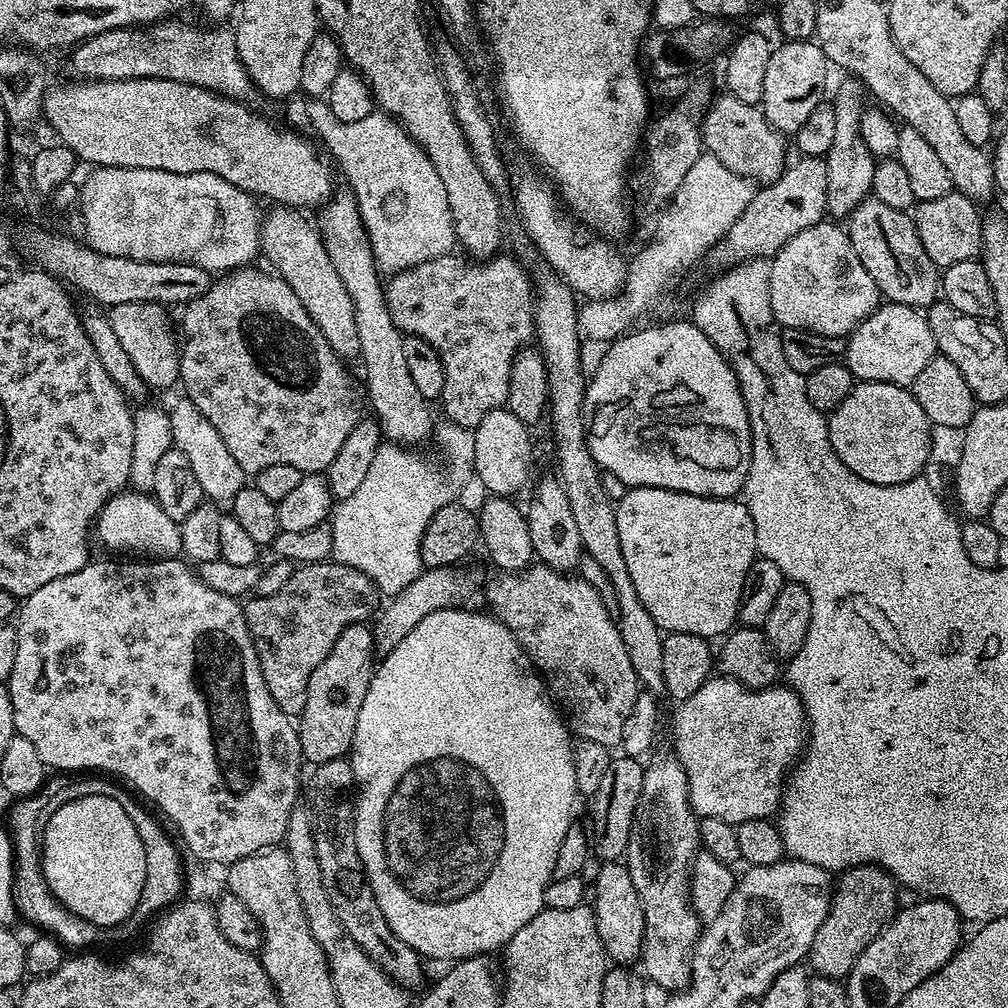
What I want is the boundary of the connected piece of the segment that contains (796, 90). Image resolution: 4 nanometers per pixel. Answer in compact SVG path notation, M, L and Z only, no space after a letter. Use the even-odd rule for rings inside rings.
M811 39L789 40L776 44L770 54L770 62L766 65L766 79L762 85L760 104L764 117L779 132L794 134L802 130L802 122L825 99L824 91L828 88L828 71L830 65L826 54L819 44Z

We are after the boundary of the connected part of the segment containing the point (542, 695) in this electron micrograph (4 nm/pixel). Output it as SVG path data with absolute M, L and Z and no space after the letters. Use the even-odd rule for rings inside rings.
M459 607L426 614L426 618L422 618L422 622L418 622L418 626L414 626L414 630L410 630L410 634L406 634L406 638L402 638L402 642L398 642L398 646L394 646L394 650L387 652L381 659L384 661L381 664L379 661L375 665L370 690L366 690L366 698L362 698L362 710L358 710L358 726L354 726L350 753L352 778L356 791L354 796L354 842L358 850L358 858L362 862L364 873L368 879L368 885L378 902L378 910L382 910L382 918L386 918L386 922L390 922L390 930L394 930L394 934L398 934L398 938L402 938L402 942L406 942L406 946L410 946L420 957L427 958L429 961L432 959L455 962L467 960L469 956L484 956L489 954L488 952L499 953L504 945L510 942L510 938L514 938L514 934L518 934L518 930L522 930L522 926L526 926L526 922L530 922L530 918L538 915L541 908L544 907L546 886L553 880L554 862L558 862L558 846L562 846L562 838L566 838L566 830L570 830L574 826L572 807L575 806L576 800L578 801L574 782L574 762L572 761L574 744L570 739L570 729L562 719L540 673L532 664L532 659L522 650L522 646L516 641L512 631L501 620L491 614L485 614L483 611L481 611L482 613L464 611L463 607Z

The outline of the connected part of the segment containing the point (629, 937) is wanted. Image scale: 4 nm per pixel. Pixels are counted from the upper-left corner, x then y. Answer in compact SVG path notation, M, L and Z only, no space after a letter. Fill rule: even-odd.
M604 862L599 867L594 879L596 893L590 905L592 911L596 913L598 938L604 947L605 957L613 965L635 965L640 959L644 937L644 915L642 902L638 898L638 890L634 890L634 882L628 873L627 863Z

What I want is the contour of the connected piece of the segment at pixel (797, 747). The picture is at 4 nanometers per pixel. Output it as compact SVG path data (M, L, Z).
M713 674L709 676L707 682L698 686L690 698L686 698L679 705L680 708L672 716L672 744L674 755L680 759L682 770L686 770L688 779L688 797L692 803L692 808L696 811L697 817L718 818L722 822L730 825L738 825L747 820L766 820L775 817L780 810L780 801L784 799L784 786L786 777L791 773L794 765L799 761L808 739L808 718L804 714L804 703L800 697L787 686L773 686L771 688L747 688L737 680L723 674Z

